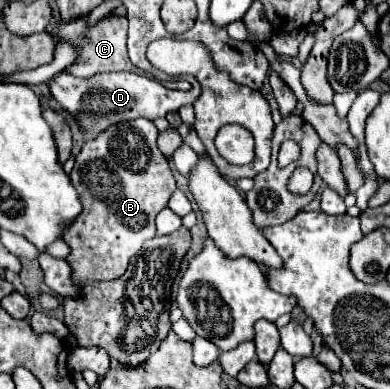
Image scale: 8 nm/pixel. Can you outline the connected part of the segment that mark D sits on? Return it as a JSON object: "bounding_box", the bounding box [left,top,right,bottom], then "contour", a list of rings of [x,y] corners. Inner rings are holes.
{"bounding_box":[49,72,201,134],"contour":[[[61,72],[49,82],[49,86],[55,100],[65,110],[69,110],[87,132],[99,134],[107,126],[119,120],[163,118],[169,112],[177,112],[179,106],[183,104],[193,104],[201,94],[201,86],[195,76],[189,76],[189,80],[193,82],[193,88],[189,92],[179,92],[179,90],[169,90],[157,80],[139,76],[135,72],[105,72],[105,74],[95,74],[91,78],[77,78],[69,72]]]}

